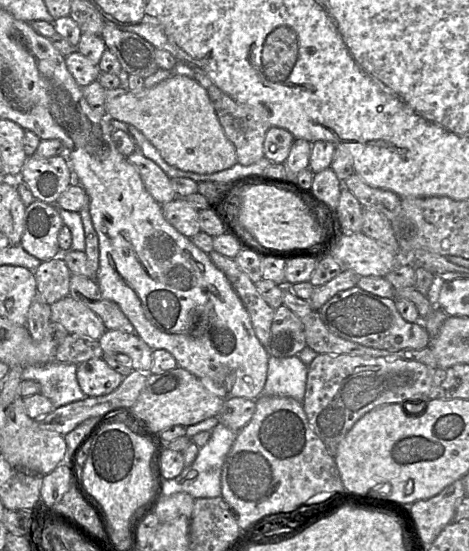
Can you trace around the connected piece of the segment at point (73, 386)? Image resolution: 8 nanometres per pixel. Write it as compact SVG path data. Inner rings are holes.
M50 361L42 365L23 368L22 380L40 384L40 394L47 397L55 408L80 401L87 396L82 392L76 378L77 365Z

